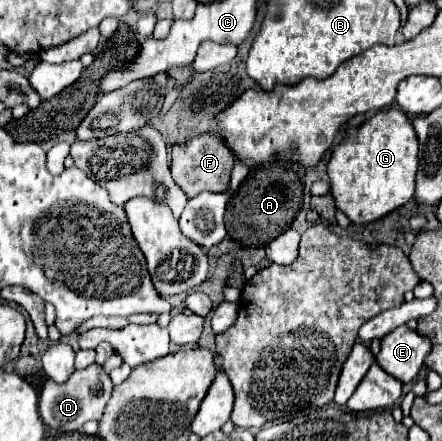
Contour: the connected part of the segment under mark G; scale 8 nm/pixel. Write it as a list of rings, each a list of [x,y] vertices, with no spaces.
[[[395,107],[377,111],[359,127],[359,137],[347,137],[333,149],[327,175],[335,207],[357,225],[389,215],[413,197],[417,161],[417,137],[409,117]]]

